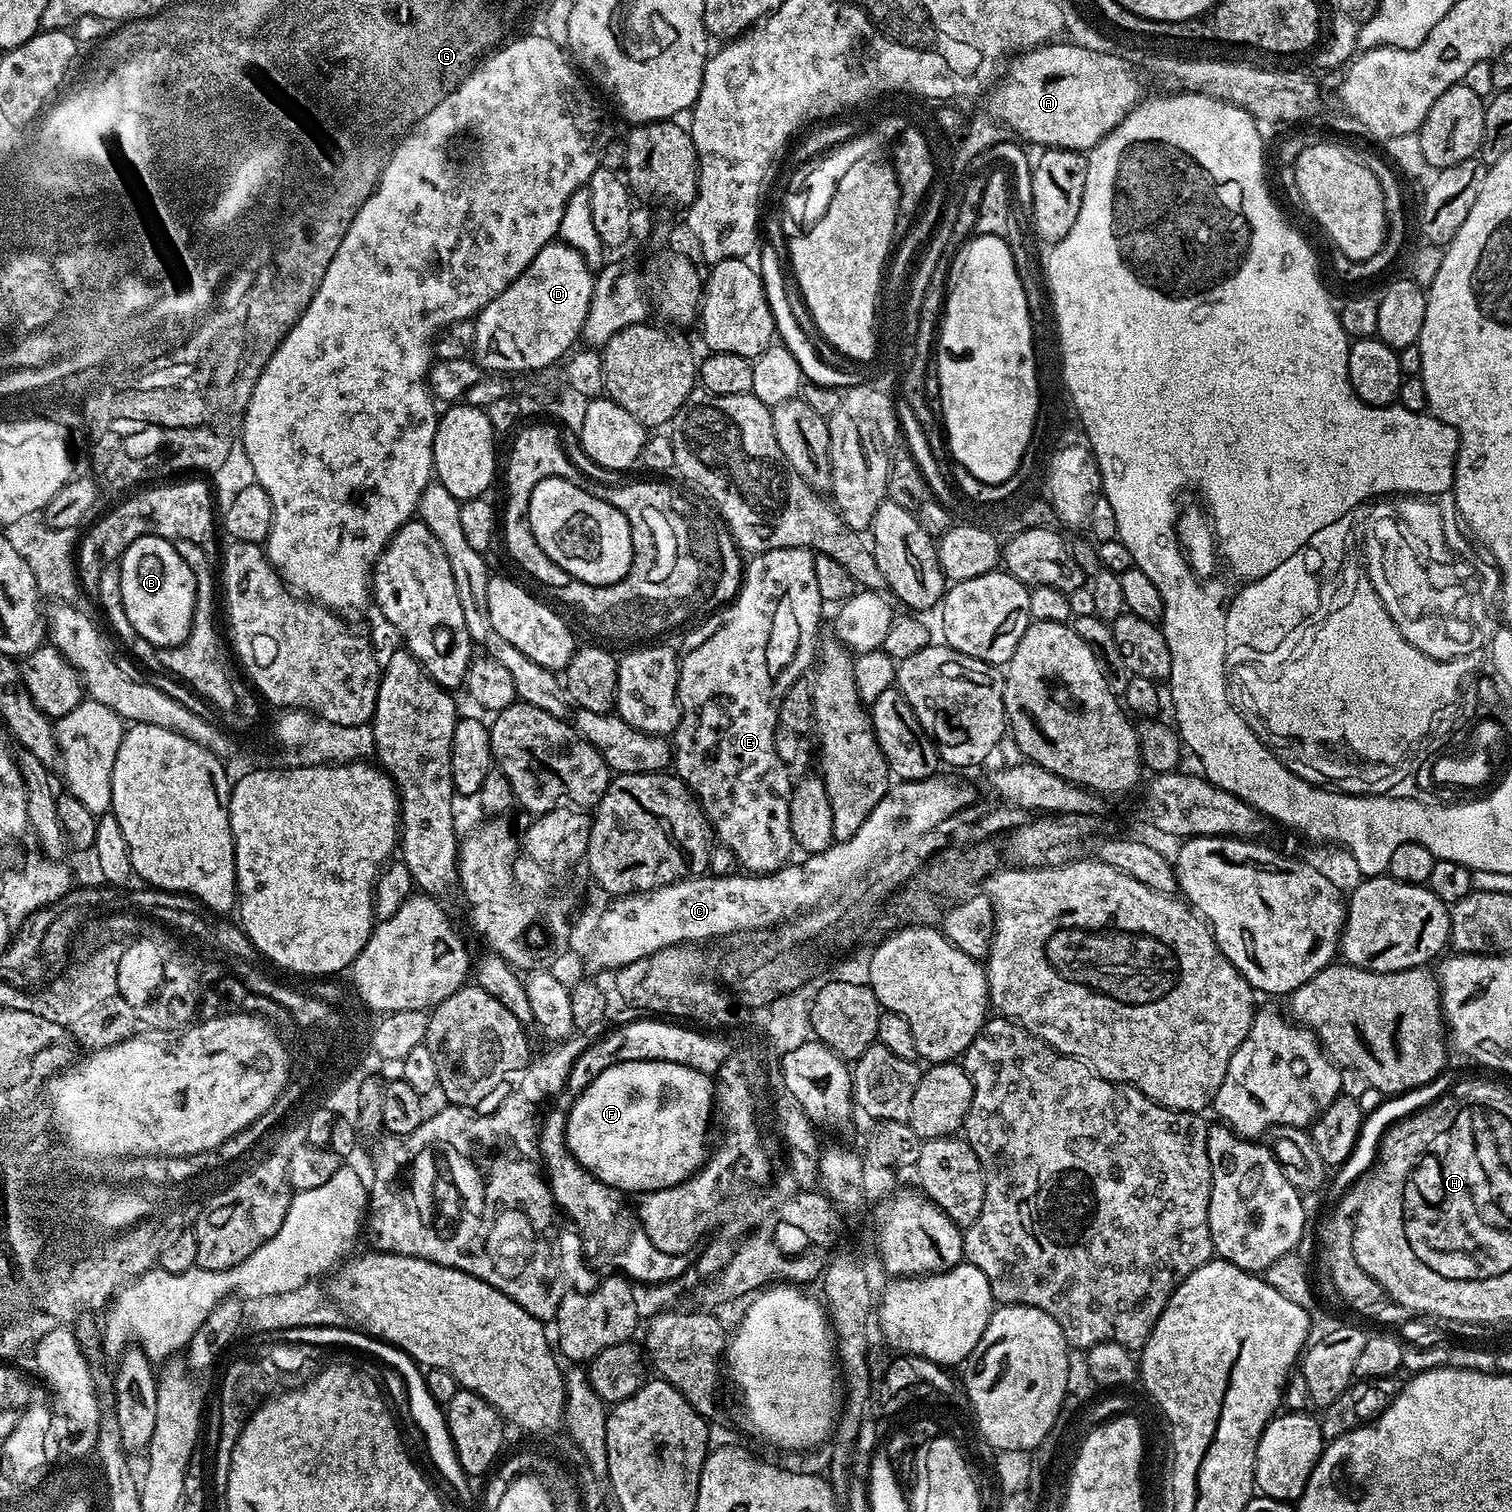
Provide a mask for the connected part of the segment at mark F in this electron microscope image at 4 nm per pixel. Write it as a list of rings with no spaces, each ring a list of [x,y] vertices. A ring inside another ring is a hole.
[[[622,1061],[620,1063],[613,1062],[606,1070],[602,1070],[590,1082],[590,1086],[586,1086],[584,1091],[575,1097],[568,1108],[568,1121],[564,1127],[566,1134],[566,1142],[570,1146],[570,1150],[574,1154],[574,1158],[578,1158],[578,1162],[587,1172],[593,1172],[599,1180],[606,1182],[612,1188],[618,1188],[625,1194],[641,1194],[646,1192],[669,1190],[676,1184],[683,1183],[689,1176],[694,1175],[701,1167],[705,1160],[709,1157],[710,1145],[704,1139],[708,1136],[708,1123],[714,1120],[714,1103],[713,1103],[713,1077],[706,1073],[700,1073],[690,1066],[679,1065],[678,1062],[666,1061]]]

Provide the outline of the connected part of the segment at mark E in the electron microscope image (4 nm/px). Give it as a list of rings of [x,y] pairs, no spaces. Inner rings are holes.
[[[779,548],[762,552],[751,557],[742,572],[740,591],[734,599],[711,613],[709,620],[704,620],[693,632],[684,636],[684,641],[678,644],[678,659],[680,673],[678,674],[678,702],[680,703],[680,720],[676,723],[675,732],[671,733],[672,759],[675,775],[687,784],[695,796],[704,816],[714,833],[715,839],[723,847],[729,848],[734,854],[737,865],[748,874],[767,874],[789,863],[791,852],[794,852],[794,841],[790,830],[790,798],[794,787],[794,776],[791,776],[789,765],[778,758],[778,750],[774,750],[774,734],[780,723],[780,707],[782,698],[796,680],[805,675],[804,671],[811,669],[814,657],[818,652],[816,635],[820,632],[820,615],[826,609],[826,601],[818,594],[818,578],[814,578],[814,553],[810,548]]]

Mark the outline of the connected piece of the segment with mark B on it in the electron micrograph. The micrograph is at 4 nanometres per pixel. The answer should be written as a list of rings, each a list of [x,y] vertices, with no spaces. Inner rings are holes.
[[[163,534],[138,538],[134,542],[130,542],[130,546],[122,553],[118,567],[122,604],[125,607],[126,616],[129,618],[129,627],[157,650],[179,648],[190,634],[195,608],[195,590],[198,585],[190,566],[178,554],[175,543],[171,539],[168,541]]]

